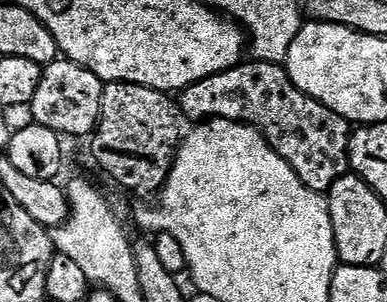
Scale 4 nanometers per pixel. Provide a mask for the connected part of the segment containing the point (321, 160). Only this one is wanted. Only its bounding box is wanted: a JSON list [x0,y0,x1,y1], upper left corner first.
[180,61,351,195]

